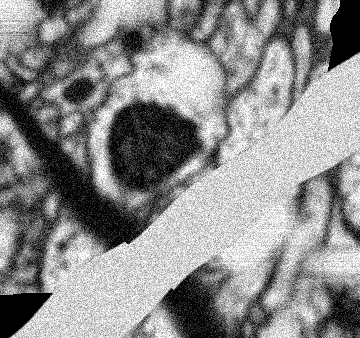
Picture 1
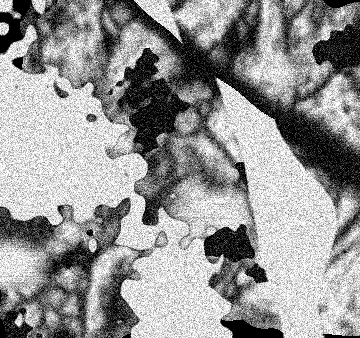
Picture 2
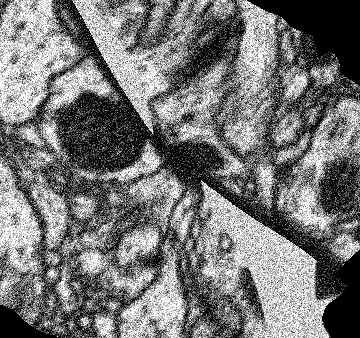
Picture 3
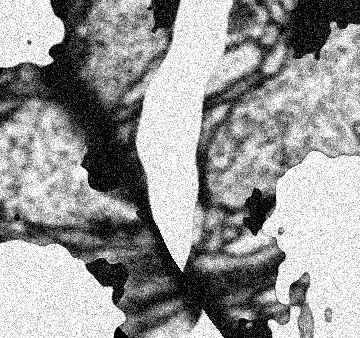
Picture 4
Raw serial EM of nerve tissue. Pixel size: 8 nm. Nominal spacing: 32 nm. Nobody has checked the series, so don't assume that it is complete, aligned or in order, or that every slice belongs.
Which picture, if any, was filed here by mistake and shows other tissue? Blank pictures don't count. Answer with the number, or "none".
4

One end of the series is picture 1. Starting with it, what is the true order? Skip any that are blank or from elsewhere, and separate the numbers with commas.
1, 3, 2

